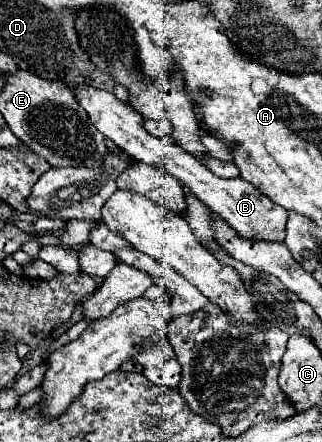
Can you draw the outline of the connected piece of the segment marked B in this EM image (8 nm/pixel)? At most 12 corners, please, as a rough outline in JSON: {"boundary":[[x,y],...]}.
{"boundary":[[112,92],[78,104],[118,148],[162,164],[246,240],[284,242],[288,212],[242,178],[214,176]]}

